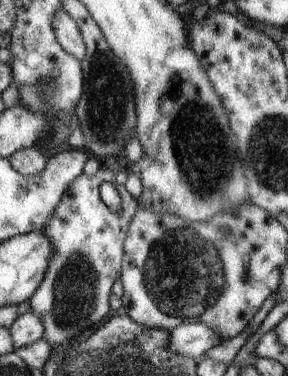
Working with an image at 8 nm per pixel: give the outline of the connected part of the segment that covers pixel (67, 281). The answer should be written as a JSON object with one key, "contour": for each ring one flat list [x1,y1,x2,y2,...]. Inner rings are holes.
{"contour":[[101,165,94,176,80,174,72,184,68,184,68,190,64,192,63,199,56,207,52,220,48,220,46,228,42,230,45,236,52,240,54,252,52,252,52,262,49,271,44,276,43,283,40,284,35,295,30,299,31,312,34,312,40,320,44,320,44,336,48,343,55,348,66,344,68,340,74,340,80,332,92,328,100,320,104,320,110,312,110,294,112,294,112,284,120,278,120,264,123,264,124,240,128,237,128,228,132,223,132,218,136,215,136,198,130,196,130,192,116,182,114,174,110,170,104,170],[103,182,113,184,122,198,121,209,112,212,100,197,100,186]]}

